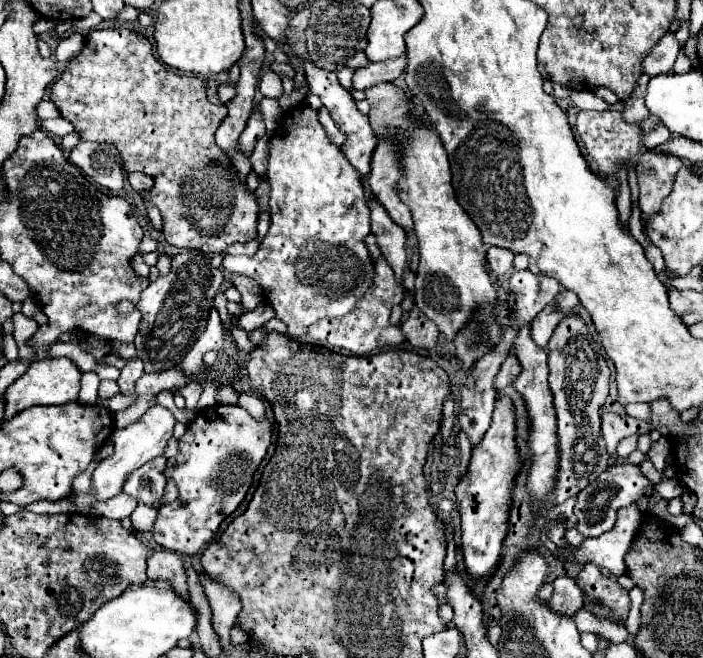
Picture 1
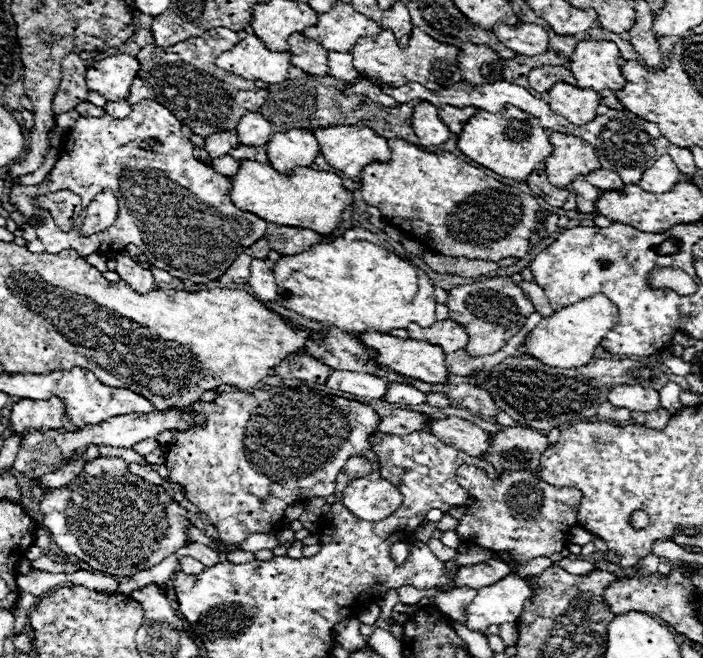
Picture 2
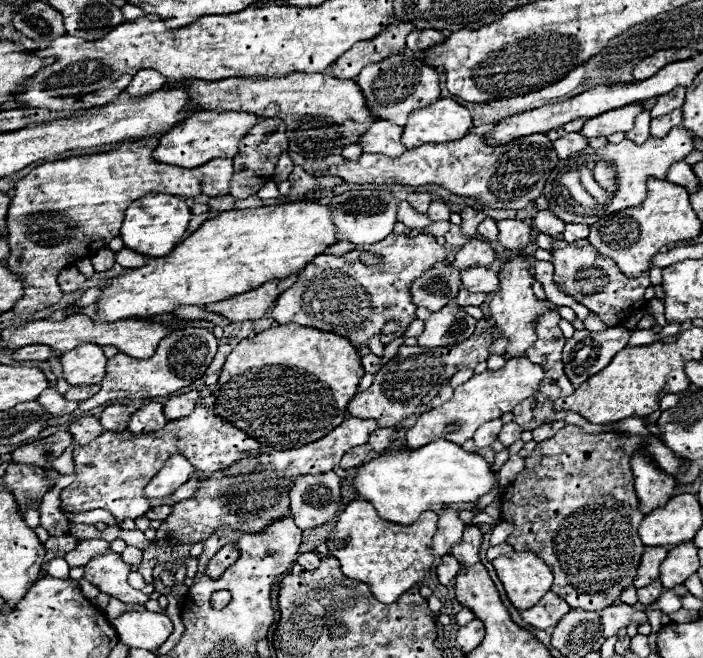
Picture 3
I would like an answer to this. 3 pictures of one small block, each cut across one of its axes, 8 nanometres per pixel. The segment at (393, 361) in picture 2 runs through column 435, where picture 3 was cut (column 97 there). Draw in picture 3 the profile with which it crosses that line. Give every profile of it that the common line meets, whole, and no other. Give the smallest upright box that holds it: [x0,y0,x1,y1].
[62,344,106,386]

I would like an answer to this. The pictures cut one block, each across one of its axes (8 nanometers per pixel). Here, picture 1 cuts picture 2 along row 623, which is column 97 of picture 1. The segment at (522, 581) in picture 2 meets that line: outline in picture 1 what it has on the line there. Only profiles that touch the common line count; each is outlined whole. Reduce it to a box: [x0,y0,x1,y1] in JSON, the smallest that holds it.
[72,406,176,514]

